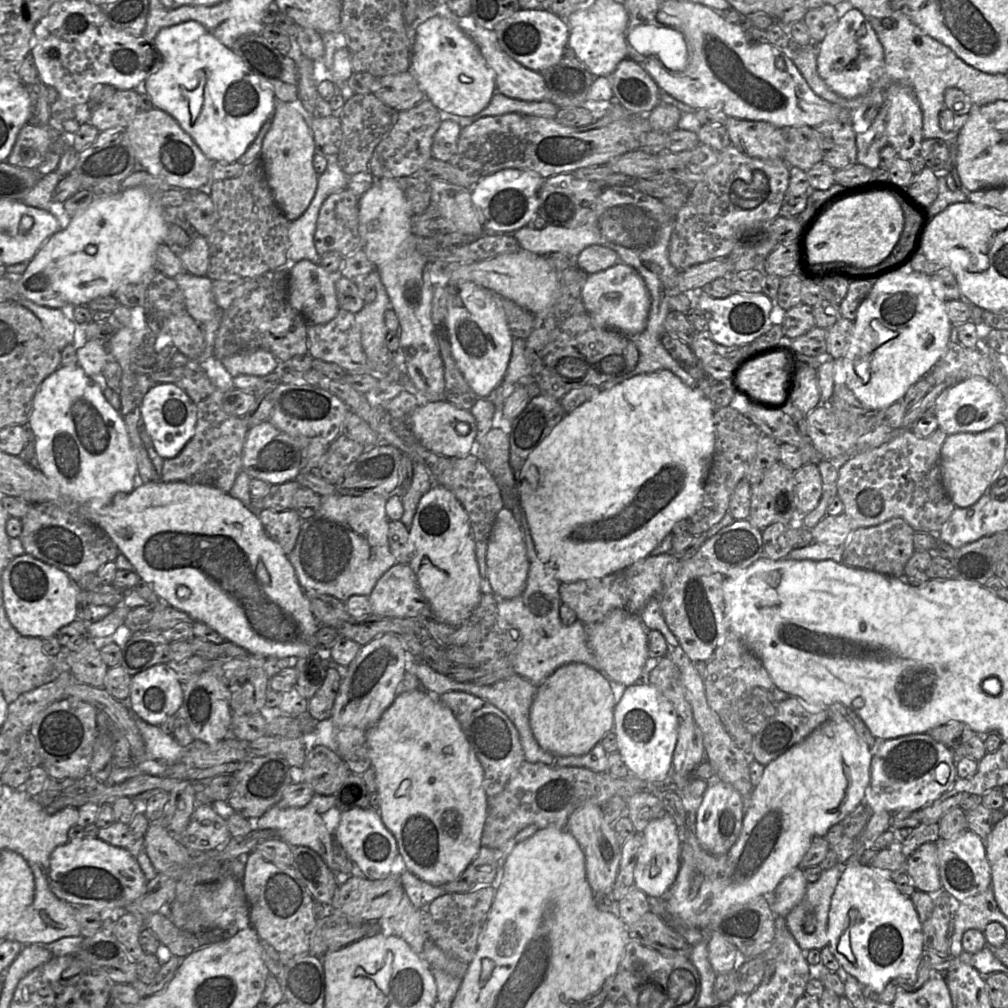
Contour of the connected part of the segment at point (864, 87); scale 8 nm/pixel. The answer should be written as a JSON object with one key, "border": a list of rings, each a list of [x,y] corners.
{"border":[[[853,8],[847,11],[828,32],[817,47],[817,71],[827,86],[839,96],[854,99],[866,94],[883,74],[884,50],[876,32],[862,12]]]}

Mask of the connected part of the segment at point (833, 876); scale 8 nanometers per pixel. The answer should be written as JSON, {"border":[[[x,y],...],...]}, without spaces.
{"border":[[[840,864],[823,870],[817,881],[808,883],[802,901],[785,916],[788,930],[804,952],[828,947],[831,898],[843,871],[844,865]]]}

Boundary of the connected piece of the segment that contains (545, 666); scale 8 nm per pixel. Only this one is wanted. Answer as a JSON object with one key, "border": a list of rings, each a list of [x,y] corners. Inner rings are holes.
{"border":[[[523,512],[521,528],[529,560],[526,586],[521,595],[512,599],[499,600],[497,610],[502,640],[505,649],[510,654],[515,673],[538,687],[558,668],[570,663],[584,663],[601,672],[602,667],[588,643],[587,626],[581,621],[567,626],[560,619],[559,609],[562,601],[559,587],[561,582],[540,561]]]}

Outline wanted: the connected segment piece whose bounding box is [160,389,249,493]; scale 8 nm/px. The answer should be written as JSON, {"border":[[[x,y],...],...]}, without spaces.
{"border":[[[217,389],[197,403],[195,434],[178,456],[165,459],[160,480],[197,483],[227,493],[231,490],[237,475],[242,471],[242,452],[249,427],[242,418],[230,415],[223,409],[224,394],[222,389]]]}

